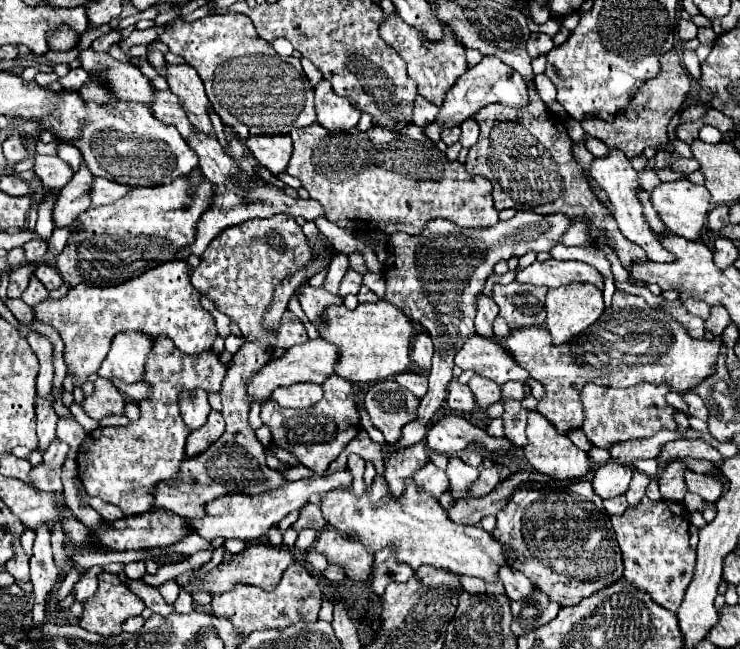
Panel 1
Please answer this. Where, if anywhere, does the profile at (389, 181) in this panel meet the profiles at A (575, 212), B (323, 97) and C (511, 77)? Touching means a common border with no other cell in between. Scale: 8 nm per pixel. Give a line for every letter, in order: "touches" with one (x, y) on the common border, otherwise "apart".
A: touches (487, 180)
B: touches (332, 130)
C: touches (428, 137)

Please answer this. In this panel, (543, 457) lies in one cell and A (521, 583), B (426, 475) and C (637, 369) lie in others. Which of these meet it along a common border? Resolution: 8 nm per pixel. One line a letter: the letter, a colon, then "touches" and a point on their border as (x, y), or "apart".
A: apart
B: apart
C: touches (551, 422)

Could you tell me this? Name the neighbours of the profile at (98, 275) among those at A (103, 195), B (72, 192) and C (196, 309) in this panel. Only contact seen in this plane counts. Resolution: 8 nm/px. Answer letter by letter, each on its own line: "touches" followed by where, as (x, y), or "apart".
A: touches (113, 202)
B: touches (81, 213)
C: touches (124, 282)

